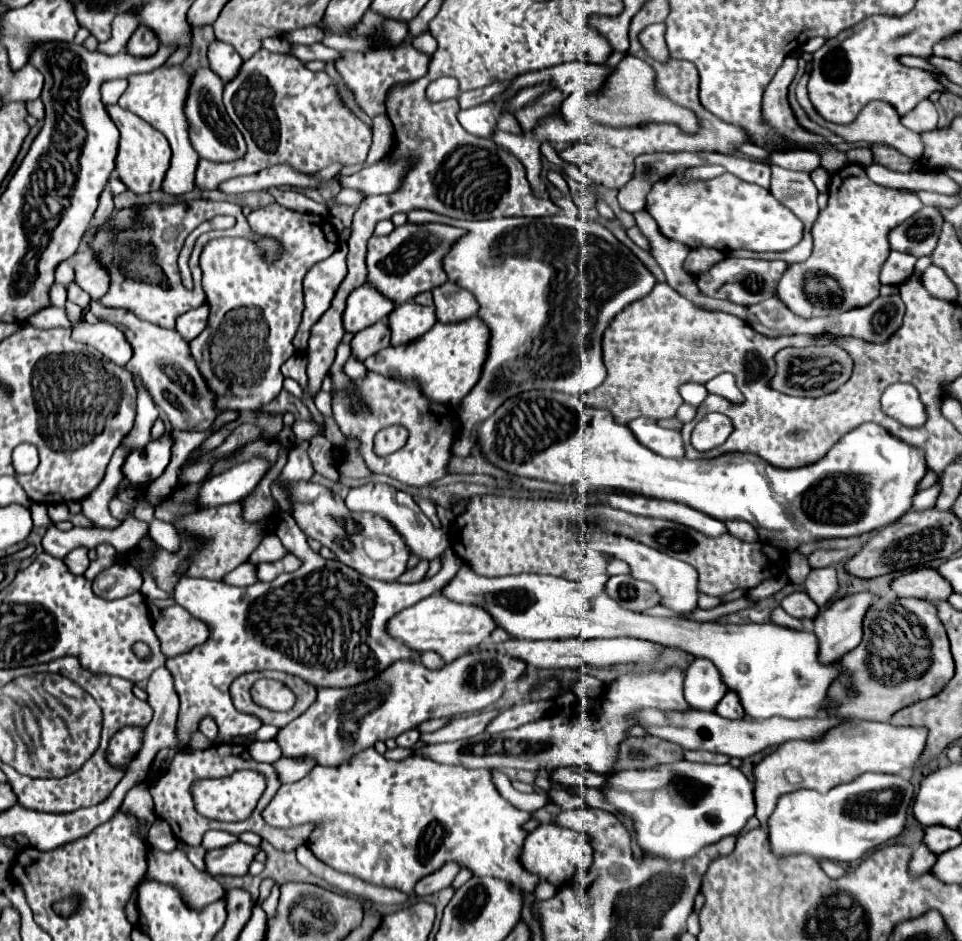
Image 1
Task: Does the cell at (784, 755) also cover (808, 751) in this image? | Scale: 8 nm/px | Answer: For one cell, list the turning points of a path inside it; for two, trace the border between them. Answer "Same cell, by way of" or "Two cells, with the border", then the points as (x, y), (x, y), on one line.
Same cell, by way of (796, 760)

